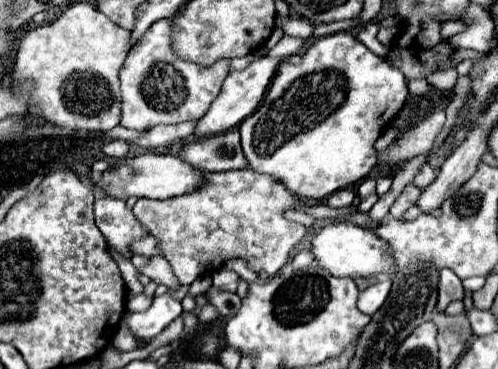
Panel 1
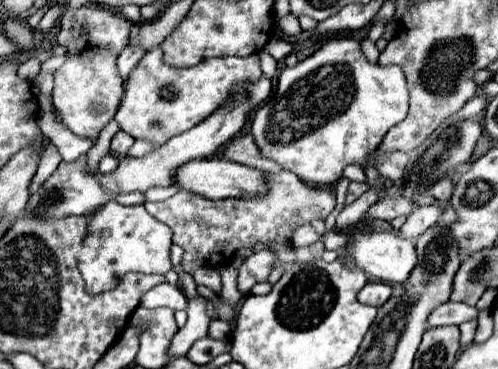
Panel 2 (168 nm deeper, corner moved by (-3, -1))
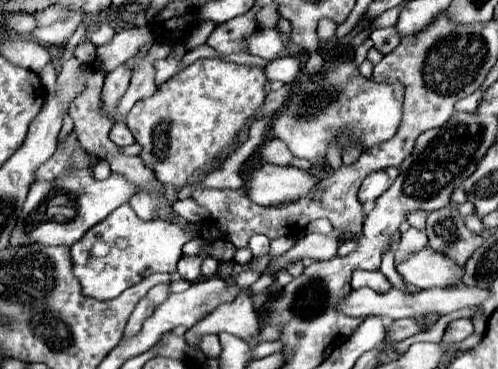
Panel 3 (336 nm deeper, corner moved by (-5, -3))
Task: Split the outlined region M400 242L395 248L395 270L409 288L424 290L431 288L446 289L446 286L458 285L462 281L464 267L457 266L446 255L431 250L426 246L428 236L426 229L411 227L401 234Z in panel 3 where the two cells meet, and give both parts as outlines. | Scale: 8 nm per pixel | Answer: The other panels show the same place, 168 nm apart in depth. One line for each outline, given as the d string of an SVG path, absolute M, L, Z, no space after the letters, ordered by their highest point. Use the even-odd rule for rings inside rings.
M411 227L407 231L403 232L400 239L400 242L395 248L395 263L401 263L407 255L424 249L424 246L426 246L428 242L426 229L419 229L416 227Z
M427 246L396 263L395 270L413 290L446 289L446 286L458 285L464 273L464 267L455 265L446 255Z

